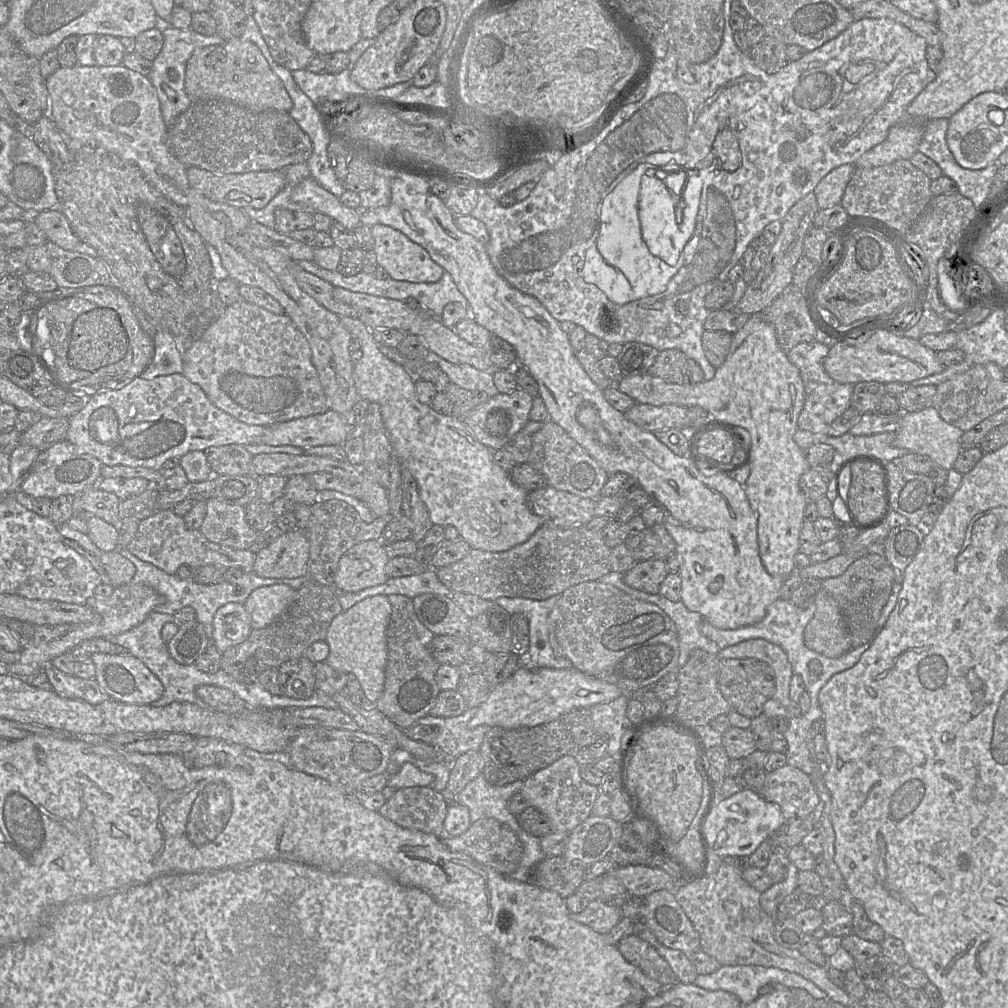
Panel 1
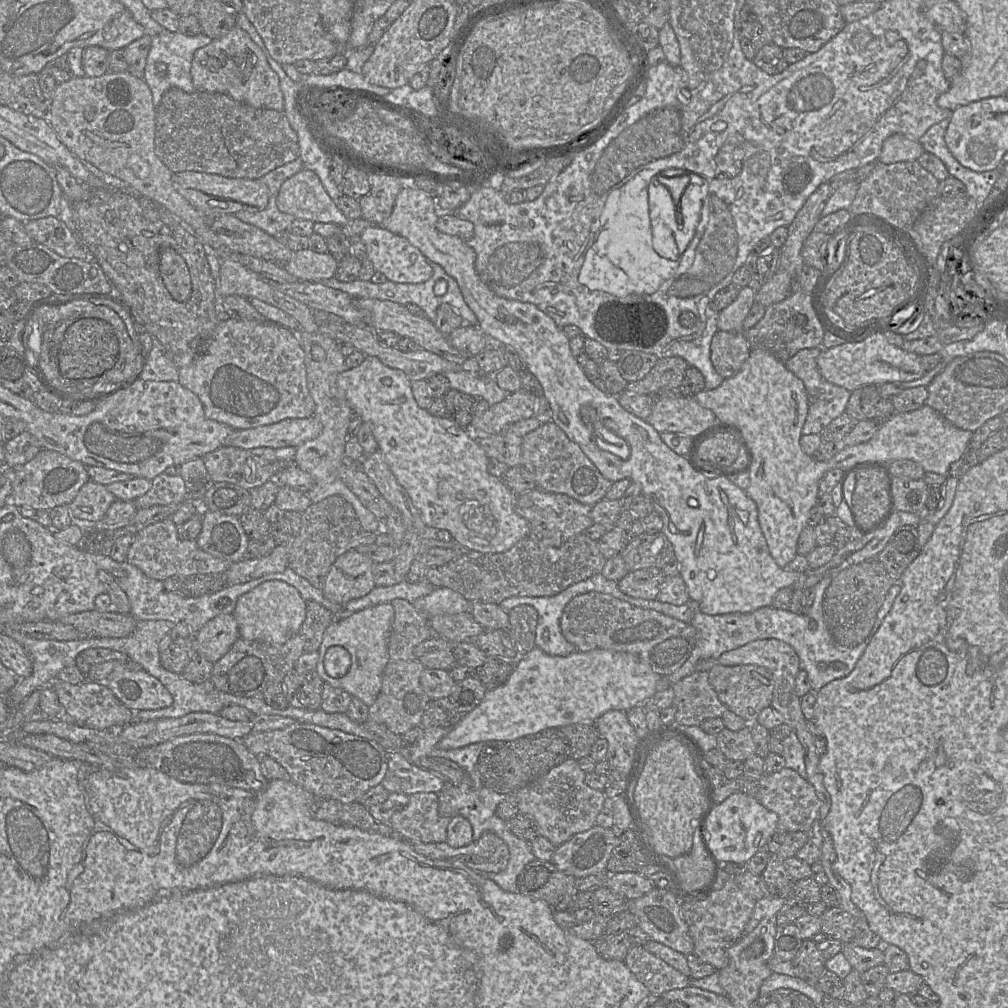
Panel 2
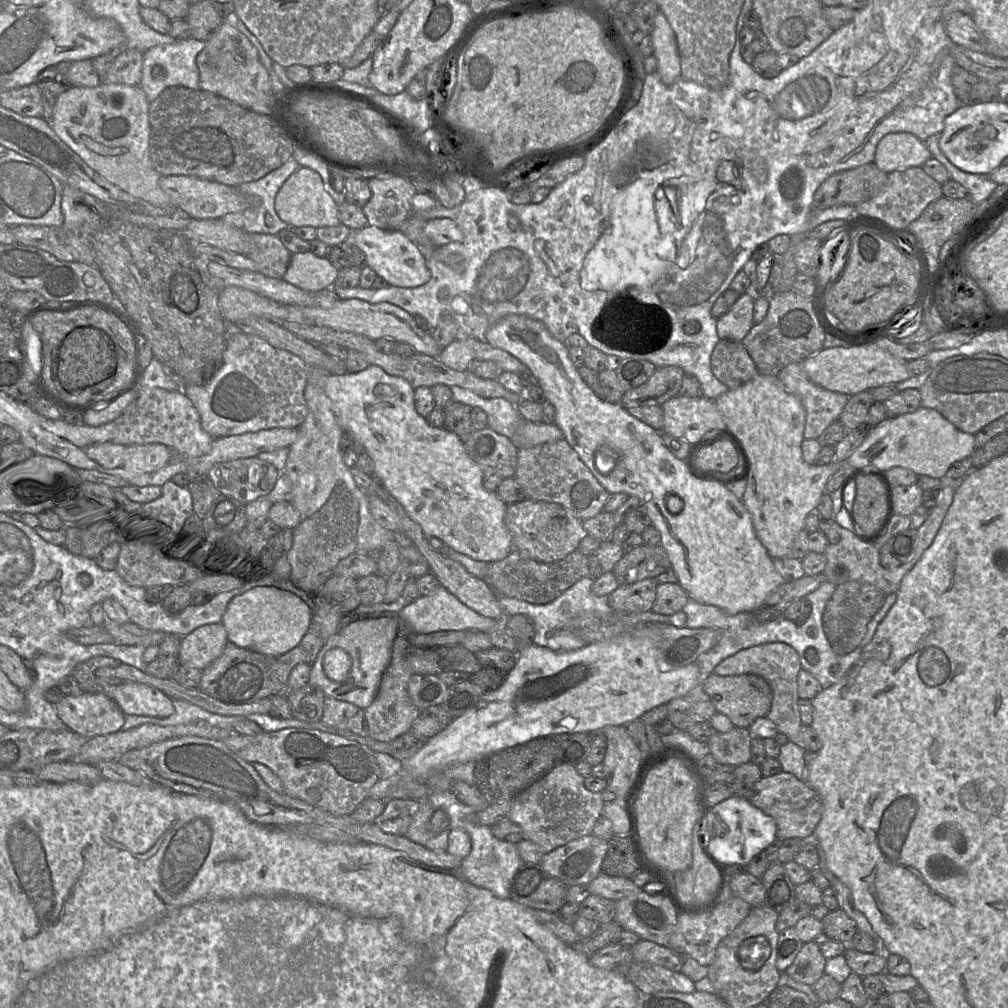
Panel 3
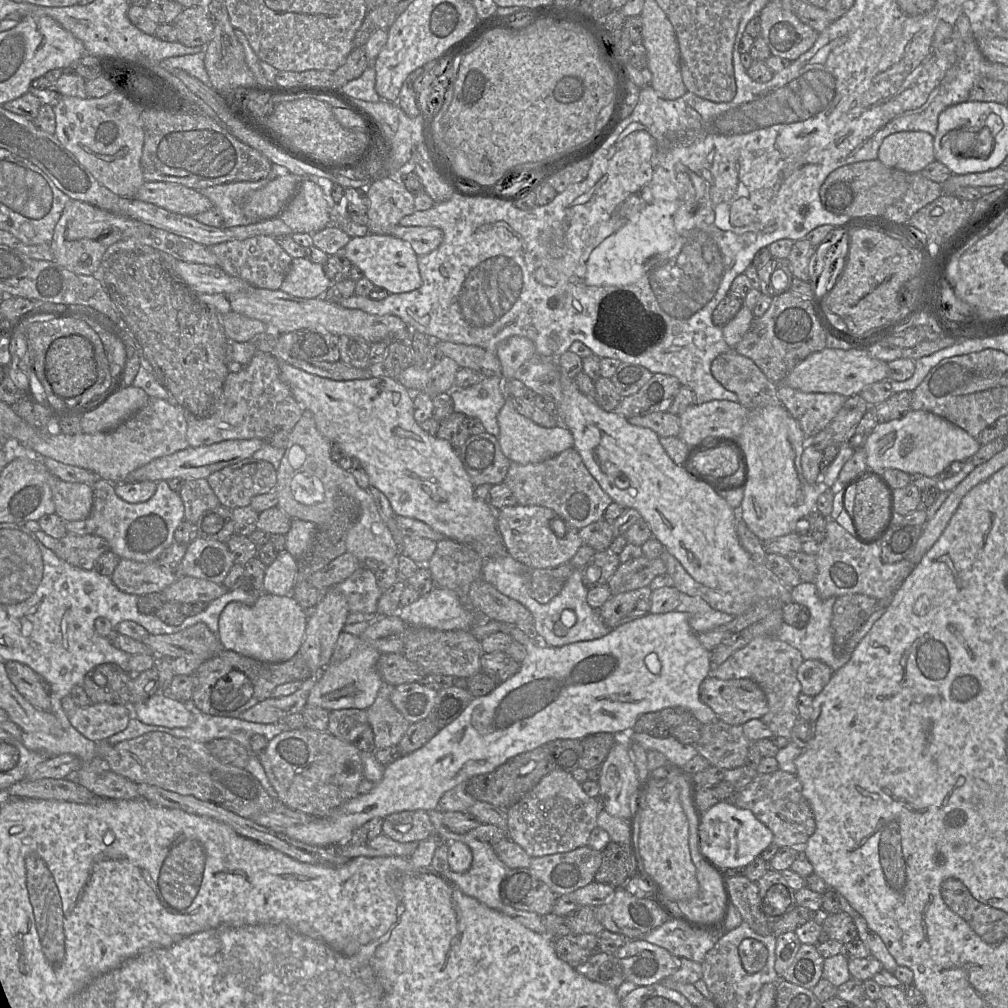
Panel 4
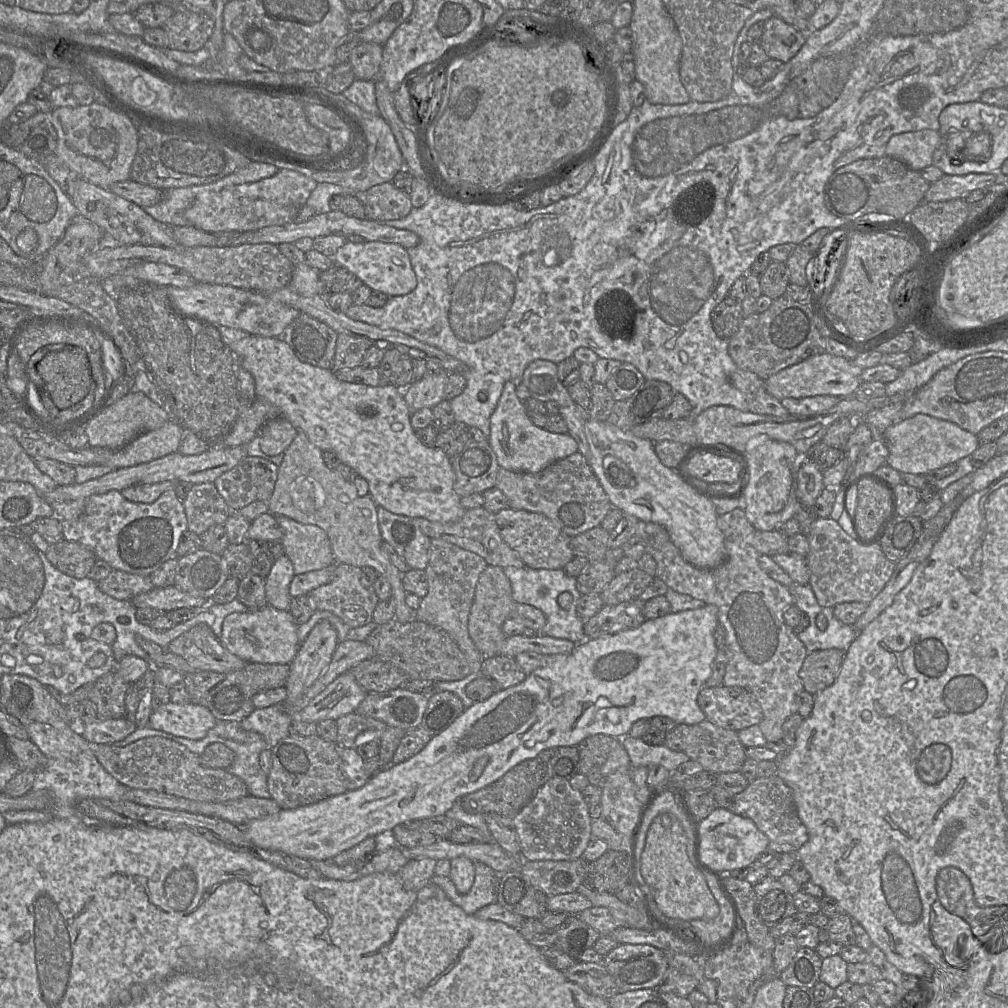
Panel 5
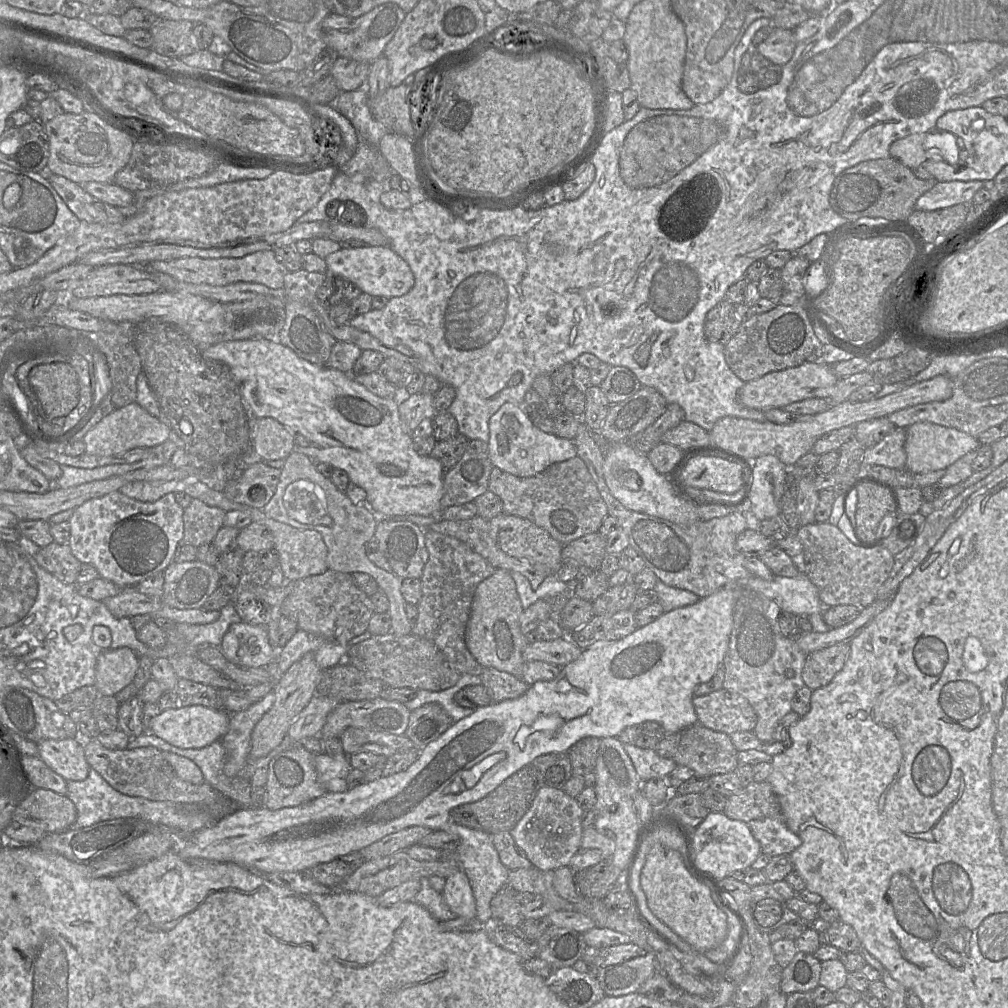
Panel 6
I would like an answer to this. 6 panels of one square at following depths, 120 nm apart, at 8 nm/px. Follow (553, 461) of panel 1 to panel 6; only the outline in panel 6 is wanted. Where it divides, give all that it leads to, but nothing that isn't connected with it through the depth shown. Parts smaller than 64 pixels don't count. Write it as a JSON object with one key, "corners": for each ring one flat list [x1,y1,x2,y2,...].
{"corners":[[576,456,551,465,531,477,517,477,493,467,488,490,502,501,503,512,532,521,565,545,591,533,597,533,608,509,584,461]]}

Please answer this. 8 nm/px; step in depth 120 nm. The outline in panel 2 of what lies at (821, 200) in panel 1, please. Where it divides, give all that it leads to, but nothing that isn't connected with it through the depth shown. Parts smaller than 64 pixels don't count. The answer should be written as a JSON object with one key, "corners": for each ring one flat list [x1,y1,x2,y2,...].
{"corners":[[855,170,839,173,827,182,832,186,832,193,822,210,821,217,838,210,848,210,858,189]]}

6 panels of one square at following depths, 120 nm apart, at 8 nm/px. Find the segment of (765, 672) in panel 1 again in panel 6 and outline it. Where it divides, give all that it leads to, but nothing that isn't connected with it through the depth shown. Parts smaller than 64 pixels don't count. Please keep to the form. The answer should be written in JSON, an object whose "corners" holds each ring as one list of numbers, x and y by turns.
{"corners":[[725,688,693,699,698,723,728,735,753,731,757,715,750,703,740,694]]}

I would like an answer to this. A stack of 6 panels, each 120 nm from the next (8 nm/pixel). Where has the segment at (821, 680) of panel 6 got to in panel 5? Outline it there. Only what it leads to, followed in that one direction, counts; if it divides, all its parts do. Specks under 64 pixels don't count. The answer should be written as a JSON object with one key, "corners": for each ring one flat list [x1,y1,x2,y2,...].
{"corners":[[838,648,808,652,799,676,804,690,815,695,836,680,846,652]]}

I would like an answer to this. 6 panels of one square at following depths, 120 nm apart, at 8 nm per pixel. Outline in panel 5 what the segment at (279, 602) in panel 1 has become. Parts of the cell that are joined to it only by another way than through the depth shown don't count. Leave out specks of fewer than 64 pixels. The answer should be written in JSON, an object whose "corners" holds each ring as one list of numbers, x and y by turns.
{"corners":[[267,604,258,610,227,615,220,639,232,654,246,663,290,664,299,648,297,628,289,611,278,610]]}

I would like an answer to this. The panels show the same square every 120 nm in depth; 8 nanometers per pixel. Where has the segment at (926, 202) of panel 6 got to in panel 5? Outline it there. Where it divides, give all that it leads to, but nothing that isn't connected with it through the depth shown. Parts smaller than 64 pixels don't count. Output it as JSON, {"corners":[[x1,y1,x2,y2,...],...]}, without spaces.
{"corners":[[997,173,944,174,939,180,930,184,923,202,965,199,972,191,991,186,995,181,997,181]]}

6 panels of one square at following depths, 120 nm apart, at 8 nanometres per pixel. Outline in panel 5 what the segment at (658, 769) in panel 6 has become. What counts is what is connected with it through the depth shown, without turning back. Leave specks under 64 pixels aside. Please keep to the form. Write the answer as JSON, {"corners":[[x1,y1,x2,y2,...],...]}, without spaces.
{"corners":[[617,736,615,738,627,751,631,769,639,766,660,765,673,773,680,764,690,759,684,751,673,751,666,745,650,745,642,738,631,736]]}

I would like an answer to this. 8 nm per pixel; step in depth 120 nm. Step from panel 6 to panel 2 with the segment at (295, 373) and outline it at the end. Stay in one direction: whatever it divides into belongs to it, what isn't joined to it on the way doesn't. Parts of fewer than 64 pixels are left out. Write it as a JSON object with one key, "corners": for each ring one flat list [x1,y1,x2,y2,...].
{"corners":[[366,356,364,361,359,366,341,372,337,377,337,385,339,390,342,391,346,400,352,407,353,412,359,415,363,422,370,424,374,437,378,443,378,447,382,452,386,463,388,464,392,473,395,475,397,481,410,496,415,508,420,511,422,518,430,531,447,530,452,534,454,541,463,549,474,550,481,553,506,552,517,542,529,536,529,523,515,511,517,496,504,485,502,479,489,474,488,463,490,458,480,447,473,433,470,430,462,428,455,421,448,417,435,417,432,416,428,410,420,408,413,396,412,381,403,371,386,366,374,356]]}

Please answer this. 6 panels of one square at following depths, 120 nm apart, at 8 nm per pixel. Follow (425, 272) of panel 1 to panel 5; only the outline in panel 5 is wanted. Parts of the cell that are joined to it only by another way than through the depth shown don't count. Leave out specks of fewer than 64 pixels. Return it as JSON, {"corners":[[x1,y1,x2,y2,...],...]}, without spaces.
{"corners":[[346,241,332,258,334,264,340,265,356,275,371,290,382,292,389,297,408,294,417,286,416,274,412,268,408,251,396,243,380,241,353,243]]}

